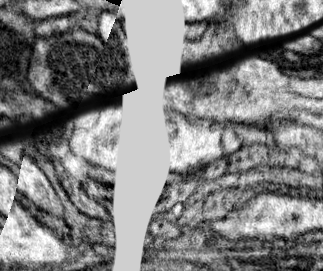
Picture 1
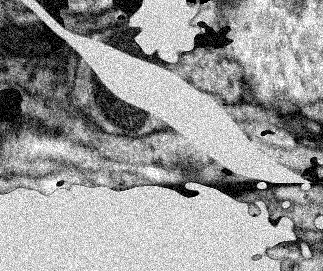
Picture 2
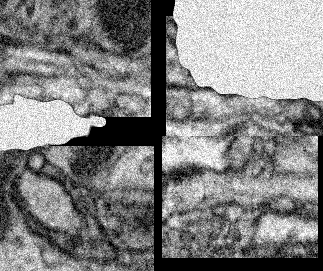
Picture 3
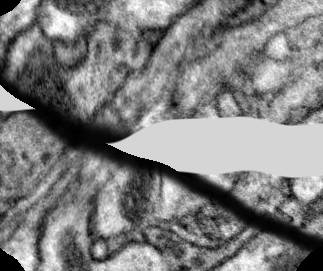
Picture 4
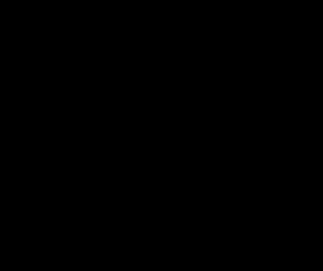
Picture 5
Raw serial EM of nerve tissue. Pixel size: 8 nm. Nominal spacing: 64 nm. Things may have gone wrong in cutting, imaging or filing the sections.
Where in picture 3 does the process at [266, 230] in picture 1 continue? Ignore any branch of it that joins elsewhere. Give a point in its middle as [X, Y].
[273, 230]

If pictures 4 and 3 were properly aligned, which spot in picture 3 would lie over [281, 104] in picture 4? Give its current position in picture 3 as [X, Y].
[281, 183]

